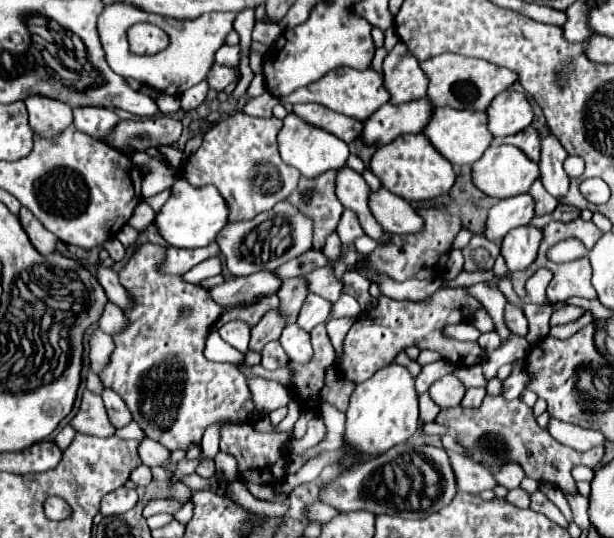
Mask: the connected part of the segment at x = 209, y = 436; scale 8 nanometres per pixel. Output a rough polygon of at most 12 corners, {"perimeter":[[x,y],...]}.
{"perimeter":[[228,420],[208,426],[202,438],[204,458],[214,458],[220,444],[220,426]]}

